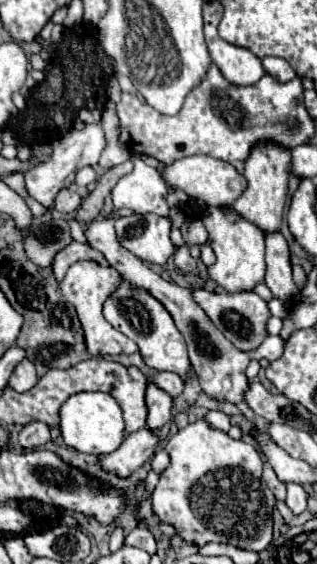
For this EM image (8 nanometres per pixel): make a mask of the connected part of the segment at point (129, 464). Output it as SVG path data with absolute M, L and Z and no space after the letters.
M140 429L136 433L126 435L118 451L100 457L98 465L104 471L114 473L118 477L130 477L142 463L146 463L154 455L156 445L158 445L156 433L152 433L150 429Z

